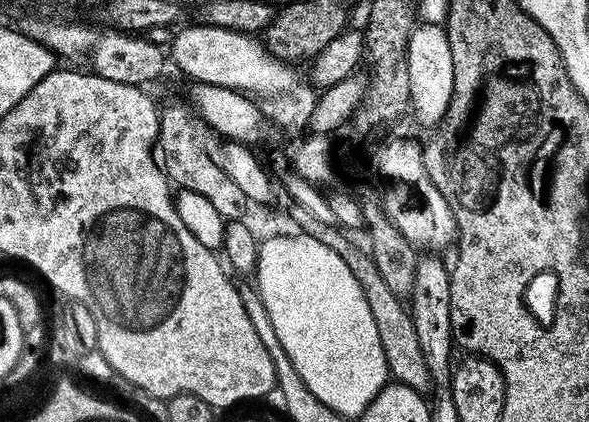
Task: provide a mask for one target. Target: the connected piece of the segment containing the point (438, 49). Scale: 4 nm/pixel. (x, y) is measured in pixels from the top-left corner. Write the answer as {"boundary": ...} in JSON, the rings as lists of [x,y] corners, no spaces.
{"boundary":[[[420,22],[410,34],[406,49],[406,67],[410,98],[410,117],[413,124],[428,130],[440,123],[448,108],[453,105],[455,66],[452,64],[452,50],[448,45],[447,32],[441,23]]]}

